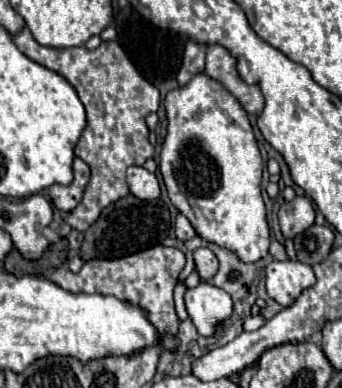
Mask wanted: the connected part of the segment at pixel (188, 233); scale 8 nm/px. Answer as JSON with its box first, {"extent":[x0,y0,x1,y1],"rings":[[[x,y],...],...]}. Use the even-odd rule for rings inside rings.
{"extent":[174,214,196,242],"rings":[[[182,214],[176,216],[176,224],[174,224],[174,228],[176,228],[176,236],[178,236],[178,240],[182,240],[182,242],[186,242],[186,240],[190,240],[190,238],[196,236],[196,230],[194,230],[192,224],[188,222],[188,218],[184,218]]]}

